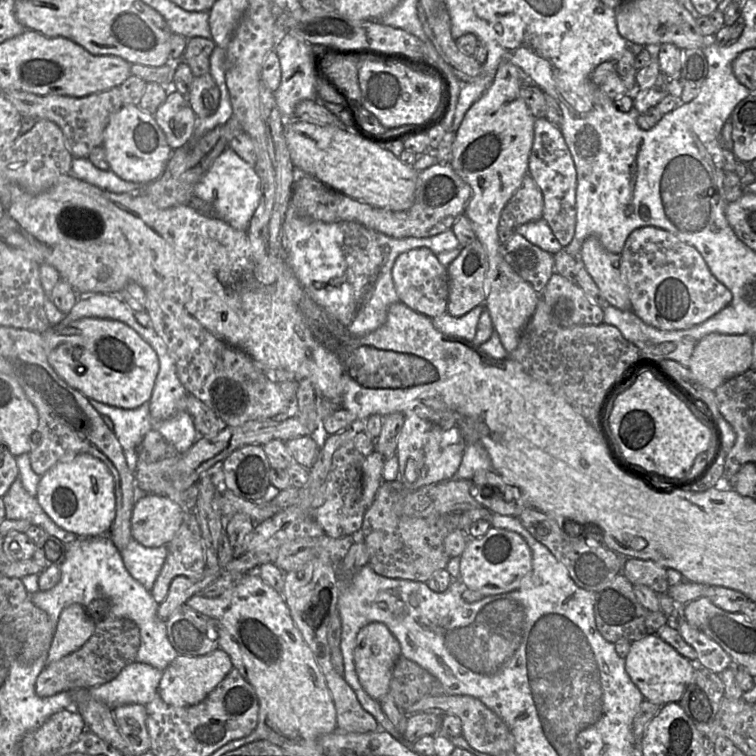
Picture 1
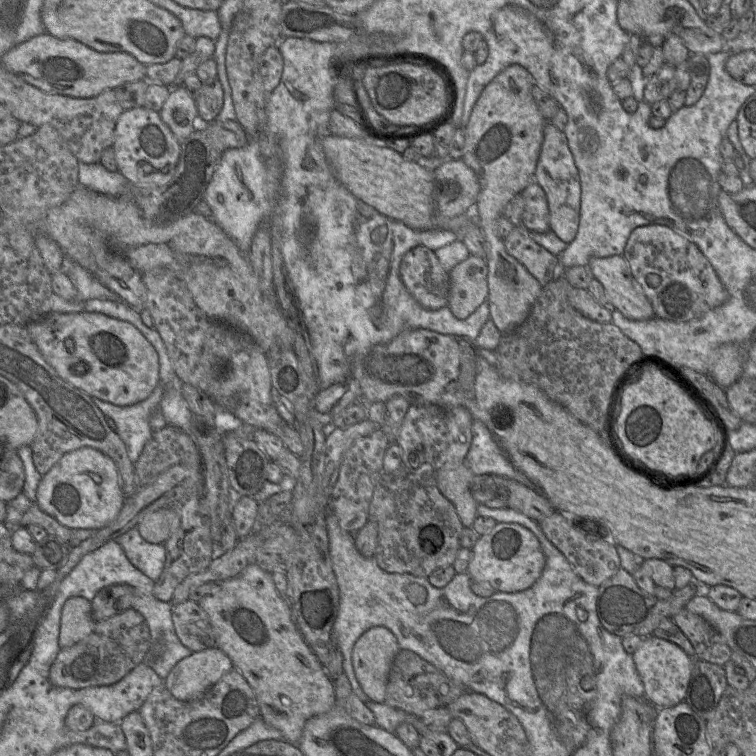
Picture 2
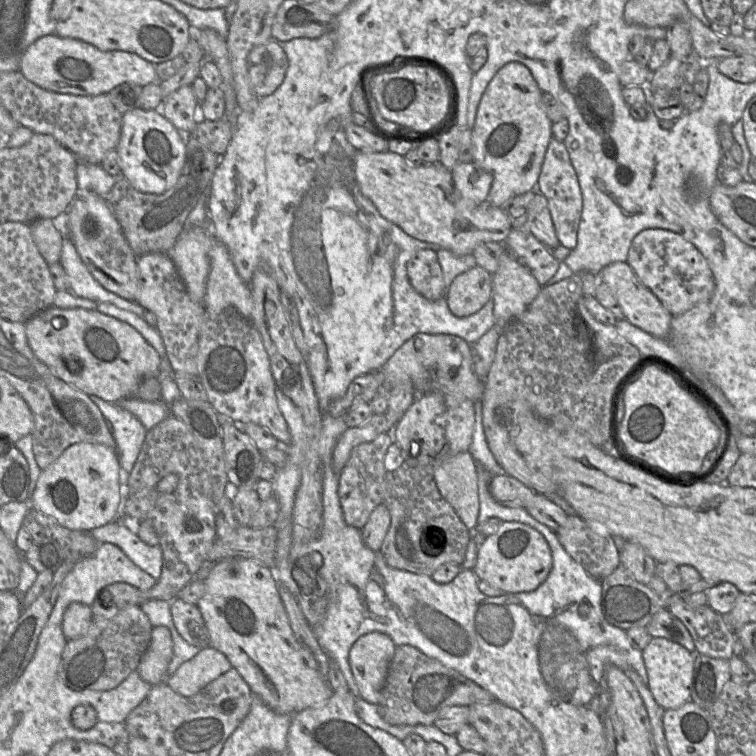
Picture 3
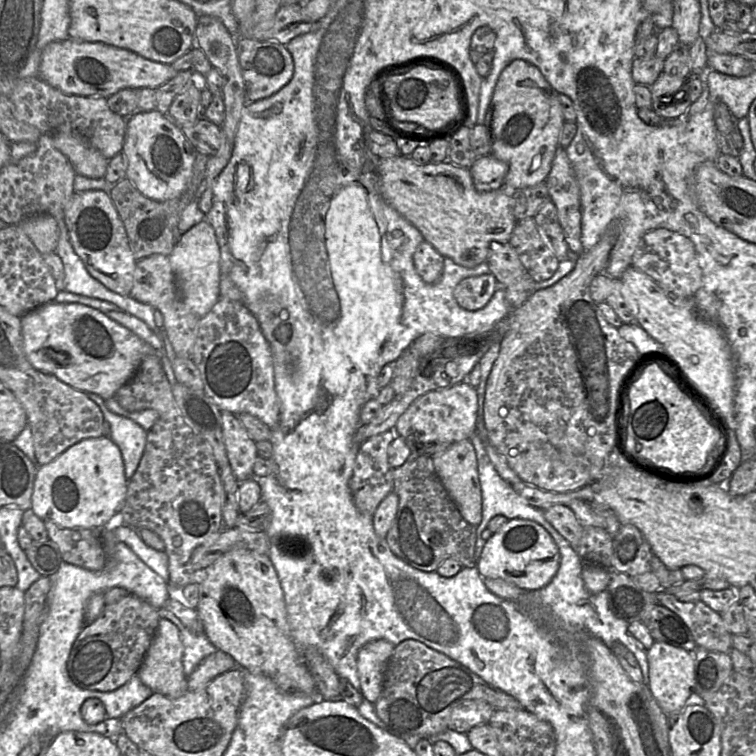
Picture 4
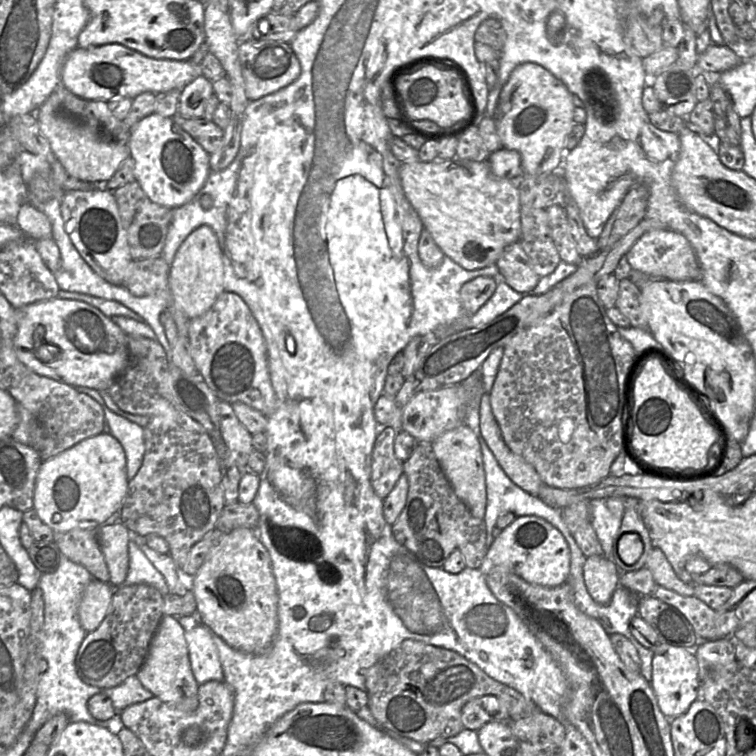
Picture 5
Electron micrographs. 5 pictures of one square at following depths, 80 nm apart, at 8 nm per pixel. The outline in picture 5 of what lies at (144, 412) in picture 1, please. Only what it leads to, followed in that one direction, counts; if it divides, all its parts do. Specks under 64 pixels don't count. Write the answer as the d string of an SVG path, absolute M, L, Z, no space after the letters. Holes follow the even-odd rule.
M87 387L76 388L96 400L103 409L110 434L122 444L127 458L127 477L132 480L139 472L145 455L144 428L112 412L105 404L100 392Z

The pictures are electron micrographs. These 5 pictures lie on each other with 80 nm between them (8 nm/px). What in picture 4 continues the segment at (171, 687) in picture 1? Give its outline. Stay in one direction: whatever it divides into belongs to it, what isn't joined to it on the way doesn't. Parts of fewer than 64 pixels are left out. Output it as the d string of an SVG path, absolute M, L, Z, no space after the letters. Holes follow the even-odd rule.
M216 650L204 658L187 677L188 690L196 691L216 676L236 667L235 660L222 650Z

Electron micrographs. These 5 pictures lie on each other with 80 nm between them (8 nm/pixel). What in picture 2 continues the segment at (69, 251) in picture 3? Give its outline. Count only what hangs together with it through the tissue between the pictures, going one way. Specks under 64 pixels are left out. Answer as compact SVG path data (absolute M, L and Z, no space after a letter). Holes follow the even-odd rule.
M65 258L64 271L68 274L75 286L78 299L83 301L90 299L119 299L114 292L105 287L89 271L69 258Z

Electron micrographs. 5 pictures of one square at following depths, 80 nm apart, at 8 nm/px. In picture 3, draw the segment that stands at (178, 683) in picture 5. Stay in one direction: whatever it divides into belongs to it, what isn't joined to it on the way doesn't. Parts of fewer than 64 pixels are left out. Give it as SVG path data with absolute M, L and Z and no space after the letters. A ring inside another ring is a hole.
M157 626L152 630L148 649L144 653L137 672L150 685L155 686L167 681L167 669L173 655L173 641L166 626Z

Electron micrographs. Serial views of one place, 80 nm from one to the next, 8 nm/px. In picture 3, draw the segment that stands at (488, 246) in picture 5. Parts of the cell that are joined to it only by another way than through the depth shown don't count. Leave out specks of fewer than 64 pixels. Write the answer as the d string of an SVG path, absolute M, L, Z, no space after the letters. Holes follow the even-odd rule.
M358 151L354 158L354 174L355 179L360 187L361 192L366 196L371 202L377 207L380 214L385 217L387 220L399 225L406 233L409 235L425 241L432 243L436 246L439 246L440 249L446 249L458 256L470 255L473 253L473 250L476 246L482 242L502 242L504 243L507 236L509 235L512 226L508 219L508 216L504 212L503 208L496 207L488 202L474 202L472 200L462 197L459 192L455 189L453 183L453 175L451 169L446 168L441 163L433 164L423 164L423 165L414 165L410 163L405 156L397 154L395 152L386 151L386 152L363 152Z

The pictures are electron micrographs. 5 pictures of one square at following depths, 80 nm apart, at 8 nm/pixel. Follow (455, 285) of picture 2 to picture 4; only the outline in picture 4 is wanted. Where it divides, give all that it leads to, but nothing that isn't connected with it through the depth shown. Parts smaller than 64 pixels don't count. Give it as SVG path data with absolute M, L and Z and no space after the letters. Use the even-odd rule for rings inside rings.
M491 273L467 277L455 287L454 298L463 309L477 311L488 304L498 286Z

